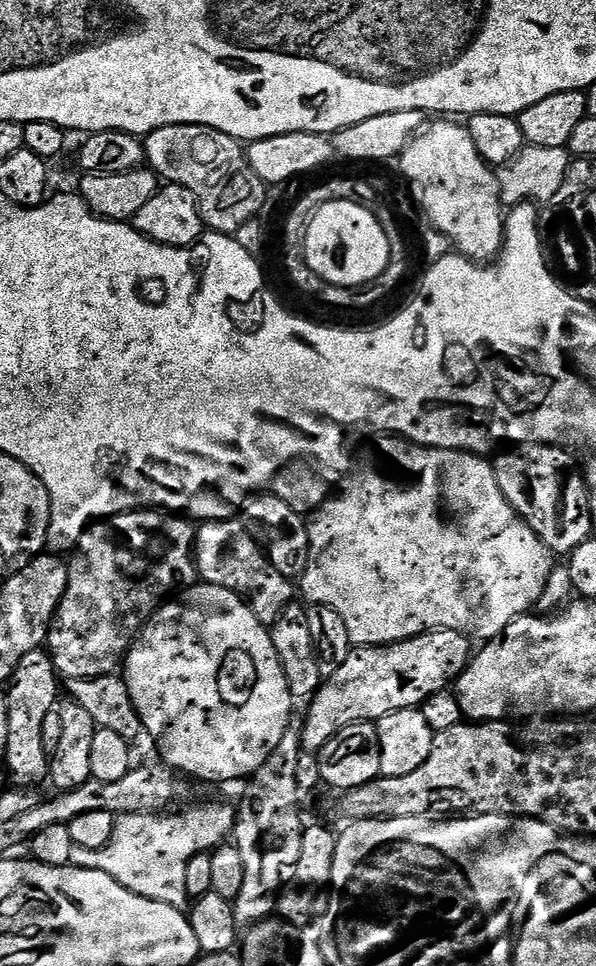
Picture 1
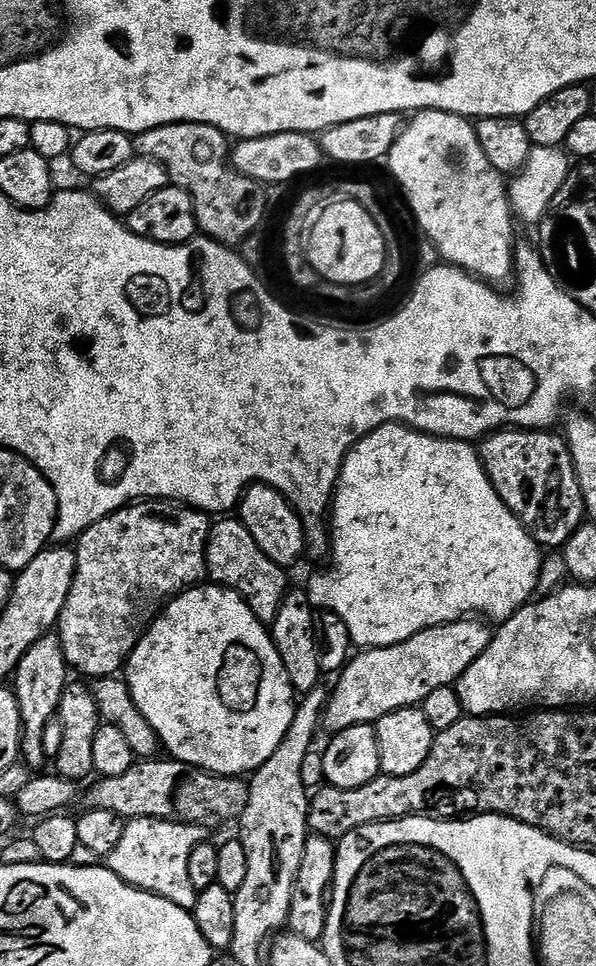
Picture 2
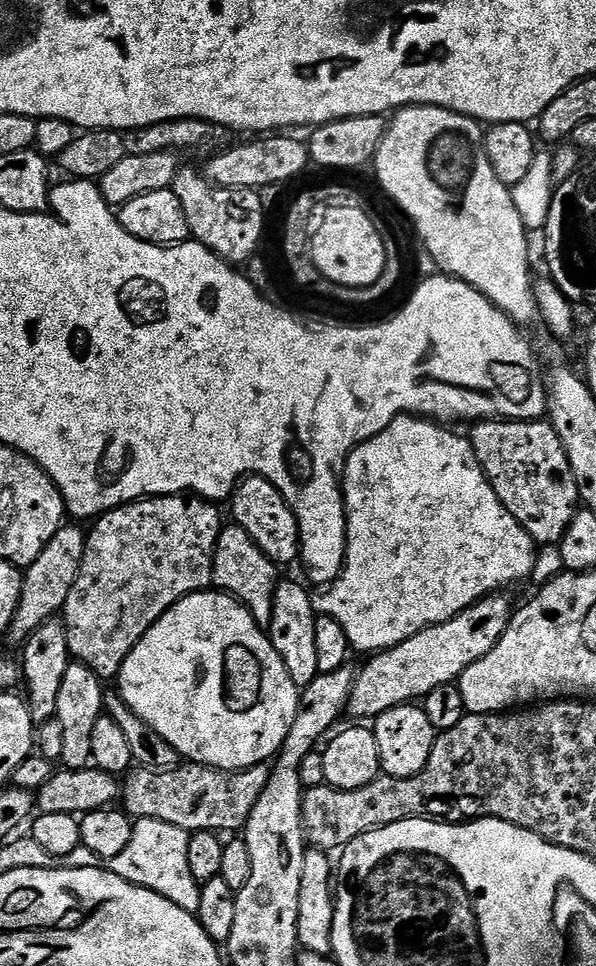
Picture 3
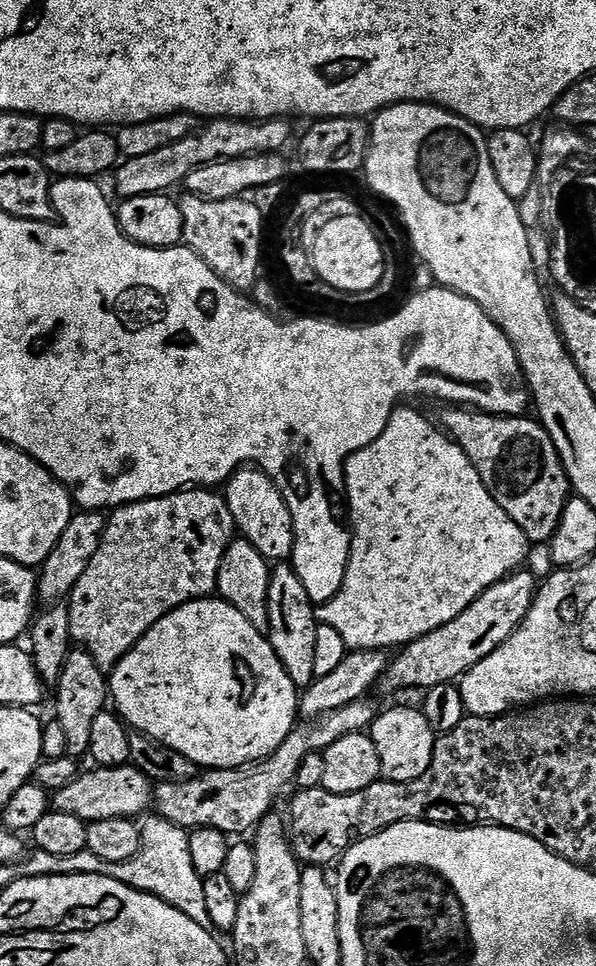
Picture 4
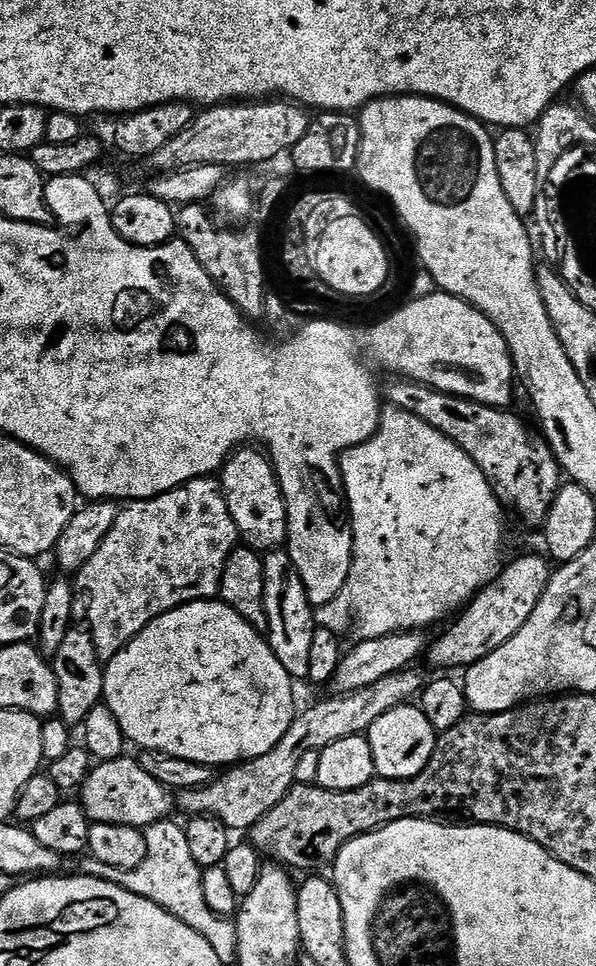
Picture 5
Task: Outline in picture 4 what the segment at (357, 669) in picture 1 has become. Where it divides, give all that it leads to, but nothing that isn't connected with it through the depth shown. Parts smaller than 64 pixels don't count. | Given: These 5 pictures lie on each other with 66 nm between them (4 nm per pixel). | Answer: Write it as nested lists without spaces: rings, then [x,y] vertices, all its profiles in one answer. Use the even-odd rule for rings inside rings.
[[[517,570],[505,580],[490,586],[454,622],[446,622],[438,630],[403,645],[391,657],[382,677],[382,684],[388,688],[420,688],[427,690],[439,684],[459,681],[482,658],[494,654],[510,638],[510,634],[524,623],[526,614],[536,598],[538,581],[531,571]]]

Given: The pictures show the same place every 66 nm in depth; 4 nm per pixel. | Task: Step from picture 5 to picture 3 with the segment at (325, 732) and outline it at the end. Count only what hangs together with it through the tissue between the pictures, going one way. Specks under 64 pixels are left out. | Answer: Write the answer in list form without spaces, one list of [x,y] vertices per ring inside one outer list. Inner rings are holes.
[[[191,762],[181,763],[180,767],[169,772],[152,772],[149,768],[137,767],[123,777],[122,808],[136,820],[170,822],[170,826],[178,826],[189,834],[193,832],[236,834],[250,818],[254,802],[262,798],[262,790],[268,781],[269,771],[268,764],[243,768],[240,772]]]

